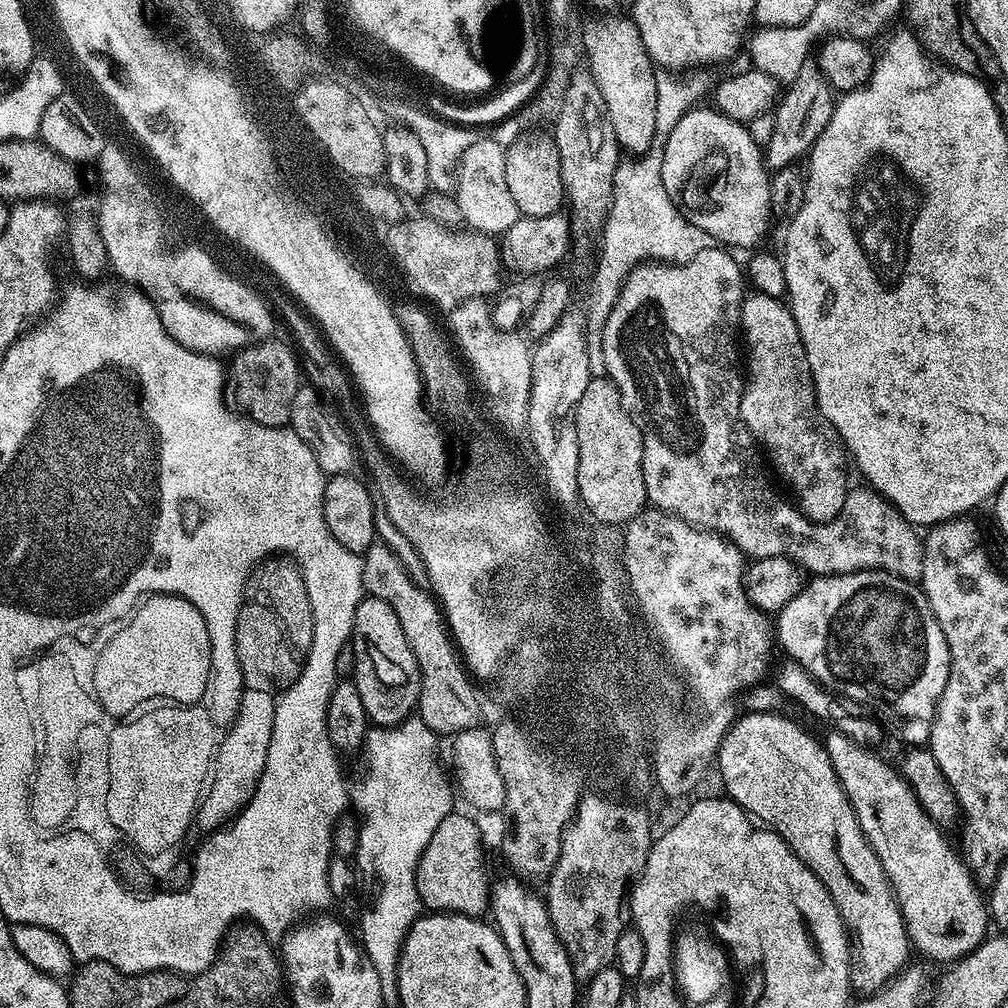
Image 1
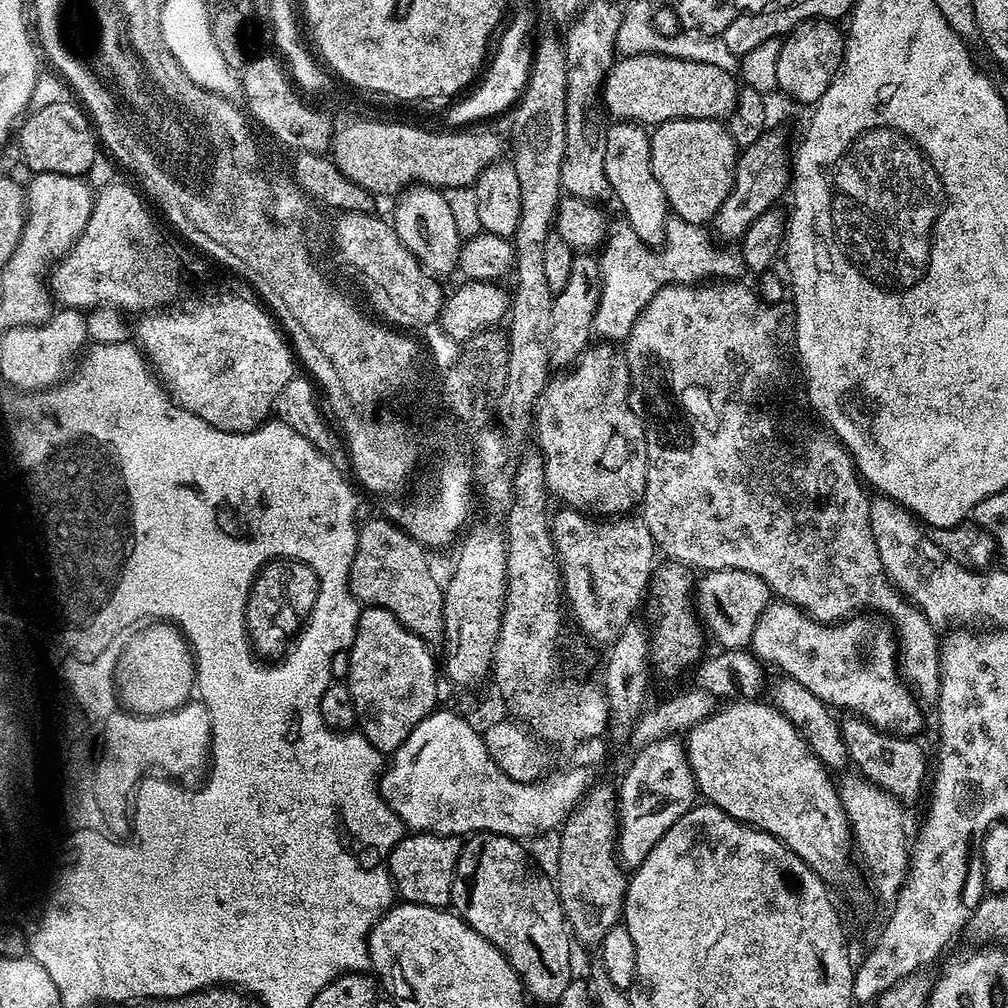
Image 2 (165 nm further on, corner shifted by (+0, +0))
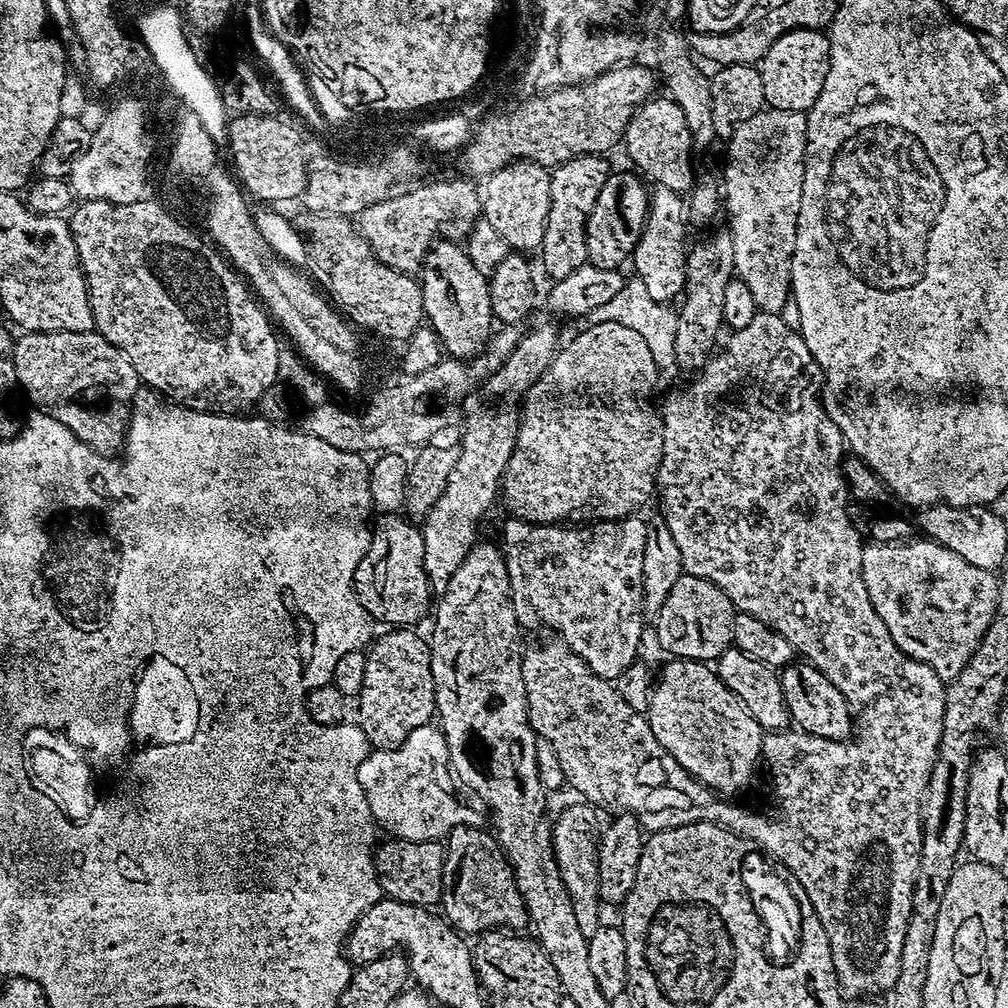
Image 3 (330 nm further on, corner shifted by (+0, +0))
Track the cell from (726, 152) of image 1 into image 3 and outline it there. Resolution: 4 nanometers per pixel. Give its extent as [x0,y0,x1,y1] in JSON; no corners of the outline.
[622,95,694,194]

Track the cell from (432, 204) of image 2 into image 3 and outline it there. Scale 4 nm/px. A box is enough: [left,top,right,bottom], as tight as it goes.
[418,238,494,358]

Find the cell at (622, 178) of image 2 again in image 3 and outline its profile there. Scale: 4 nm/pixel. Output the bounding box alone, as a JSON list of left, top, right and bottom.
[630,185,690,302]

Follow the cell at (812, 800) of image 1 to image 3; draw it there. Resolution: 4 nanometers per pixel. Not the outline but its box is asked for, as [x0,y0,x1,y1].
[646,658,765,798]

